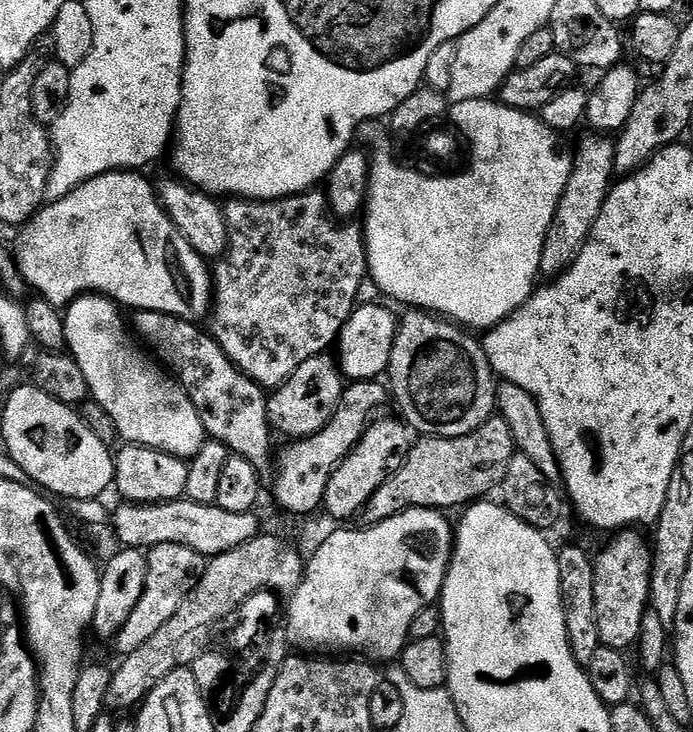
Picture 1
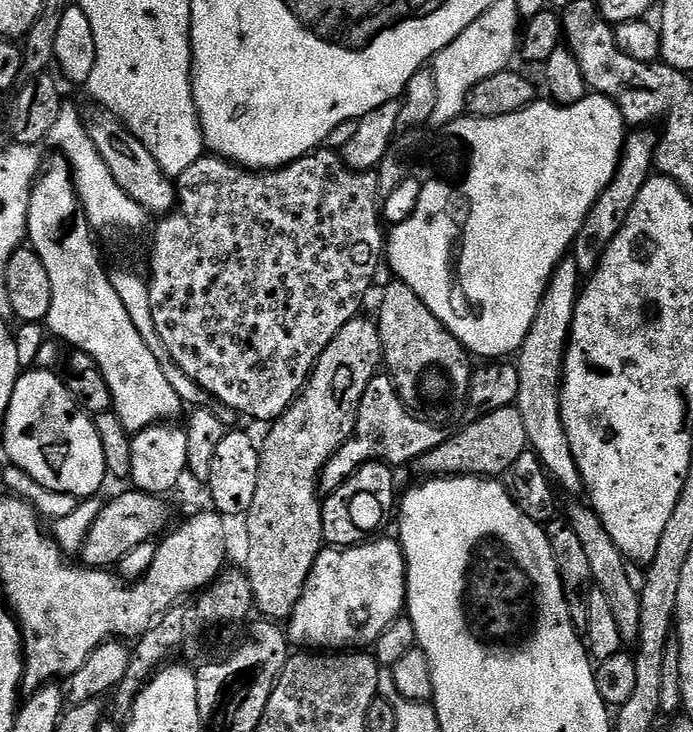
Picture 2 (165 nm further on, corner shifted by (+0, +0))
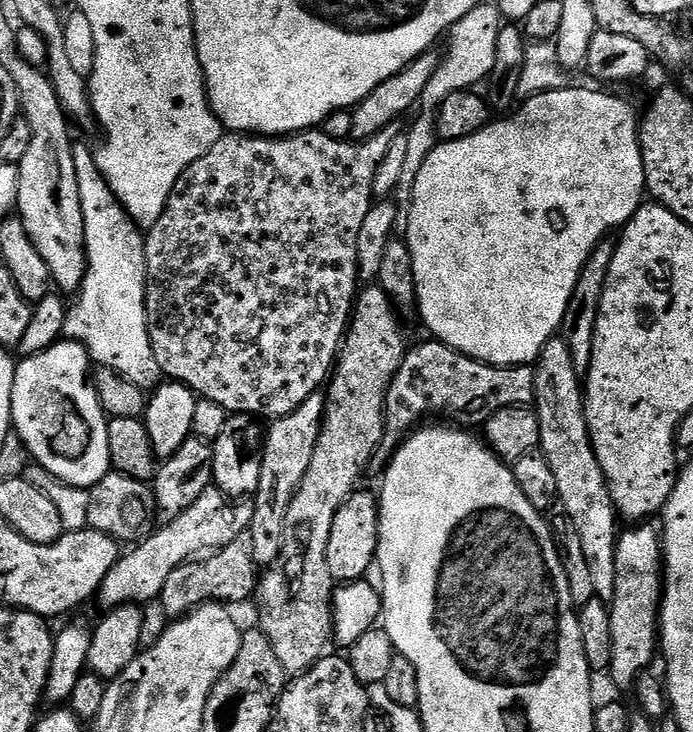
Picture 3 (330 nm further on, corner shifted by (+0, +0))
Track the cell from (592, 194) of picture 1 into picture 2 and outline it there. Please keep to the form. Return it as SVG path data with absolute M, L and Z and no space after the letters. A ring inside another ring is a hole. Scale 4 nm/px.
M571 258L561 260L538 306L534 326L530 326L530 334L526 334L519 352L514 356L518 370L518 398L514 407L518 414L522 414L522 422L526 422L528 447L536 453L542 466L561 489L564 487L566 491L578 494L584 492L584 483L578 462L574 462L574 454L570 450L570 440L566 438L566 428L562 426L560 386L564 383L564 355L568 349L568 337L572 335L574 310L581 287L582 274L578 270L578 262Z

